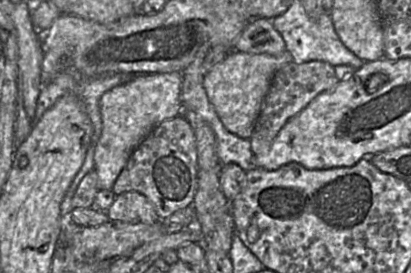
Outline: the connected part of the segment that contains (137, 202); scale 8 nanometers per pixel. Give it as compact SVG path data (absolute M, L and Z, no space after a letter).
M135 191L116 195L106 213L110 220L124 223L154 224L161 221L153 204L143 194Z

